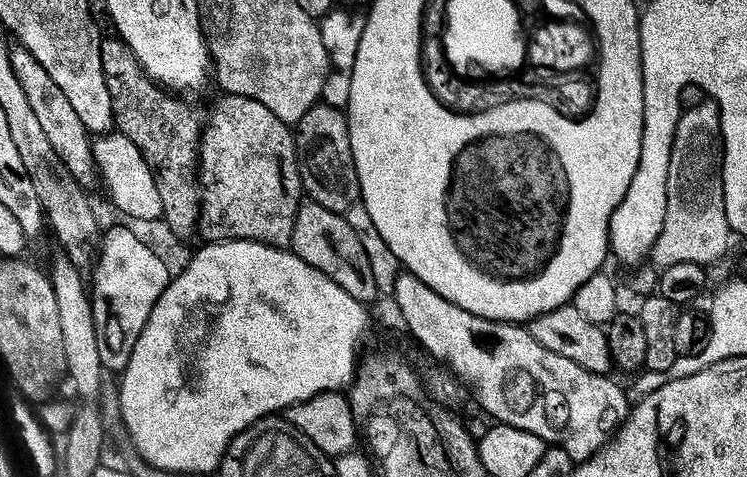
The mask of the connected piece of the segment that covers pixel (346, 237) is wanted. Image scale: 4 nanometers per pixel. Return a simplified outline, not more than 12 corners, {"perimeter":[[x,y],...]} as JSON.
{"perimeter":[[301,199],[291,251],[367,305],[365,241],[341,213]]}

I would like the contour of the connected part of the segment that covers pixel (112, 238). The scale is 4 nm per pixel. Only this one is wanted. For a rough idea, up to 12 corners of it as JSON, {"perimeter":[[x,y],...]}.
{"perimeter":[[130,229],[91,269],[101,366],[124,371],[170,271]]}

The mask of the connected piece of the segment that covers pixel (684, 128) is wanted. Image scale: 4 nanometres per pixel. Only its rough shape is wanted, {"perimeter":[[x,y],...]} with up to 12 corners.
{"perimeter":[[711,98],[681,111],[650,260],[726,256],[724,139]]}

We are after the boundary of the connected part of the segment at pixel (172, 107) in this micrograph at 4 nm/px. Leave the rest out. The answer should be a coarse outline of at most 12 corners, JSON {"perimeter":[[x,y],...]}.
{"perimeter":[[101,39],[112,123],[146,158],[176,236],[200,222],[202,120]]}

